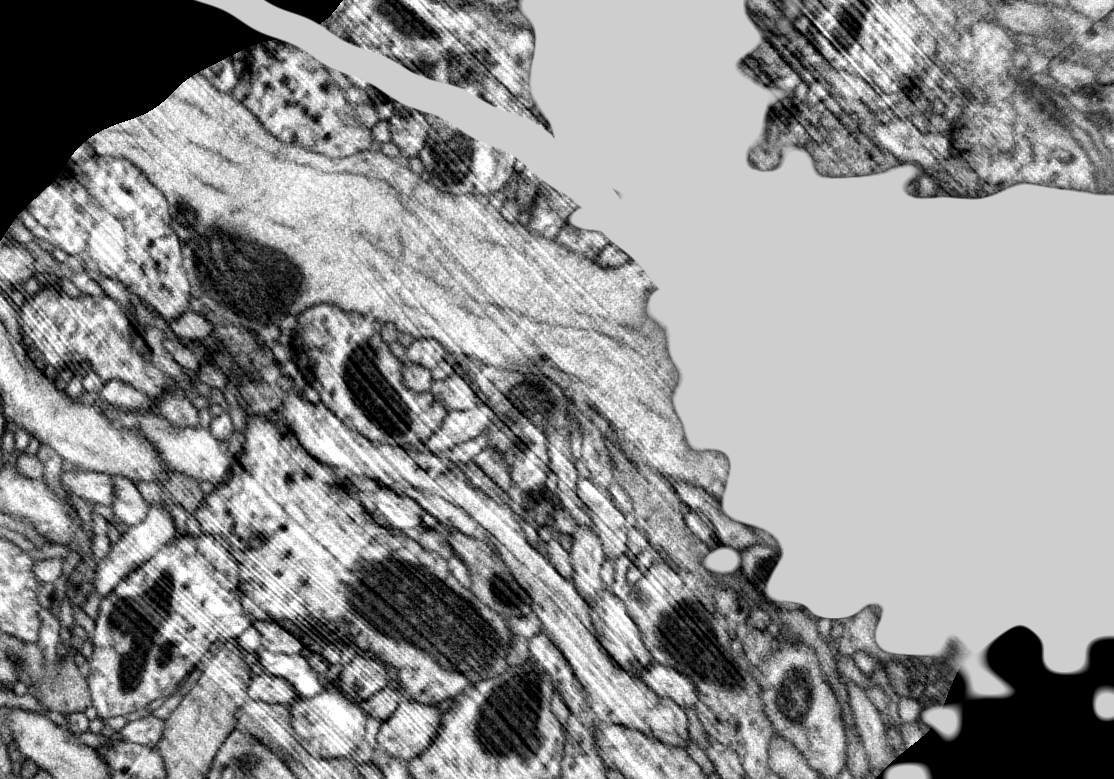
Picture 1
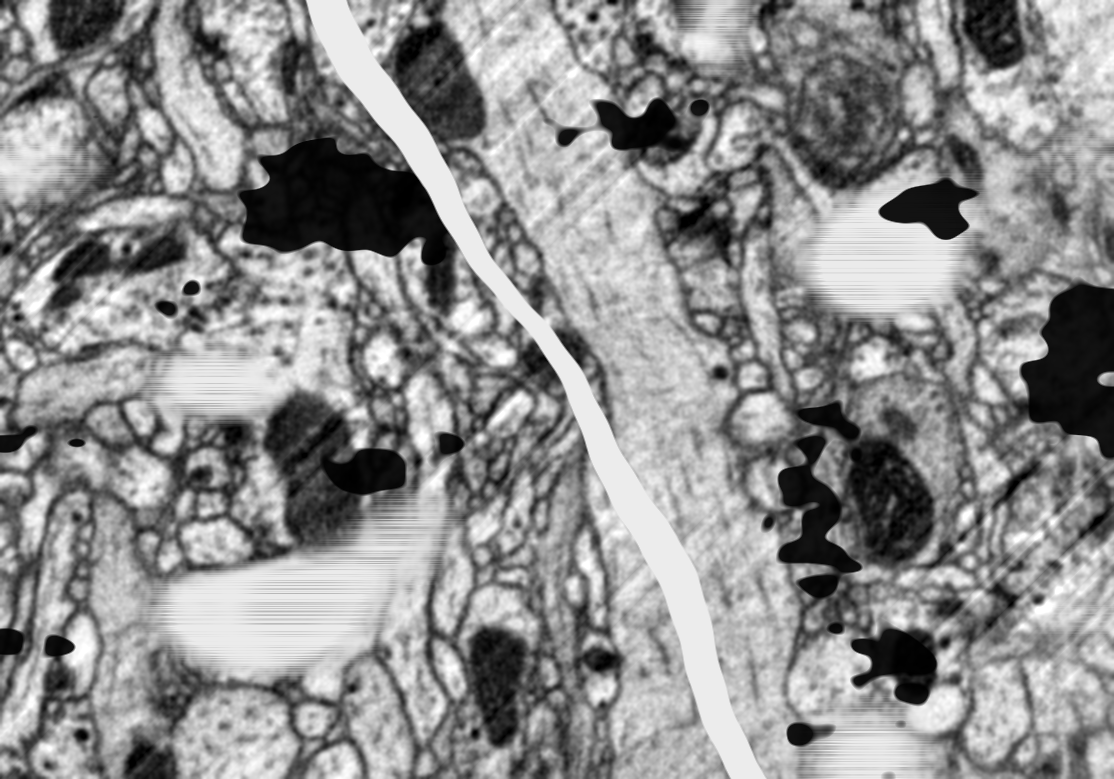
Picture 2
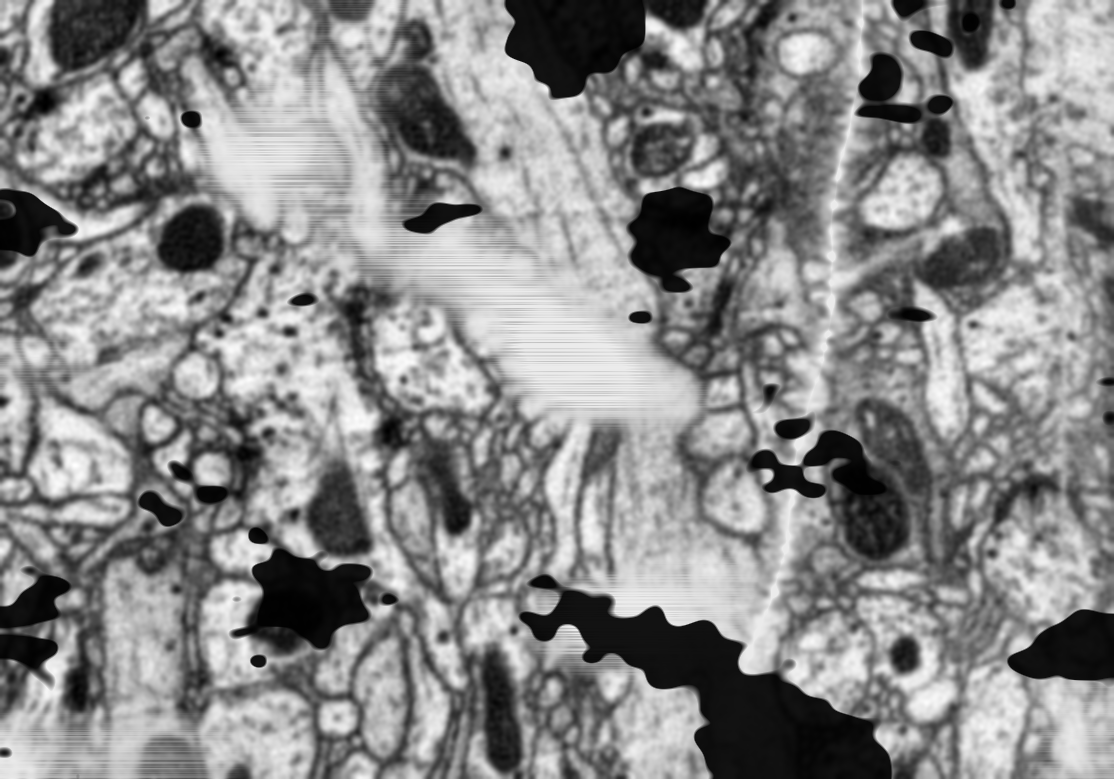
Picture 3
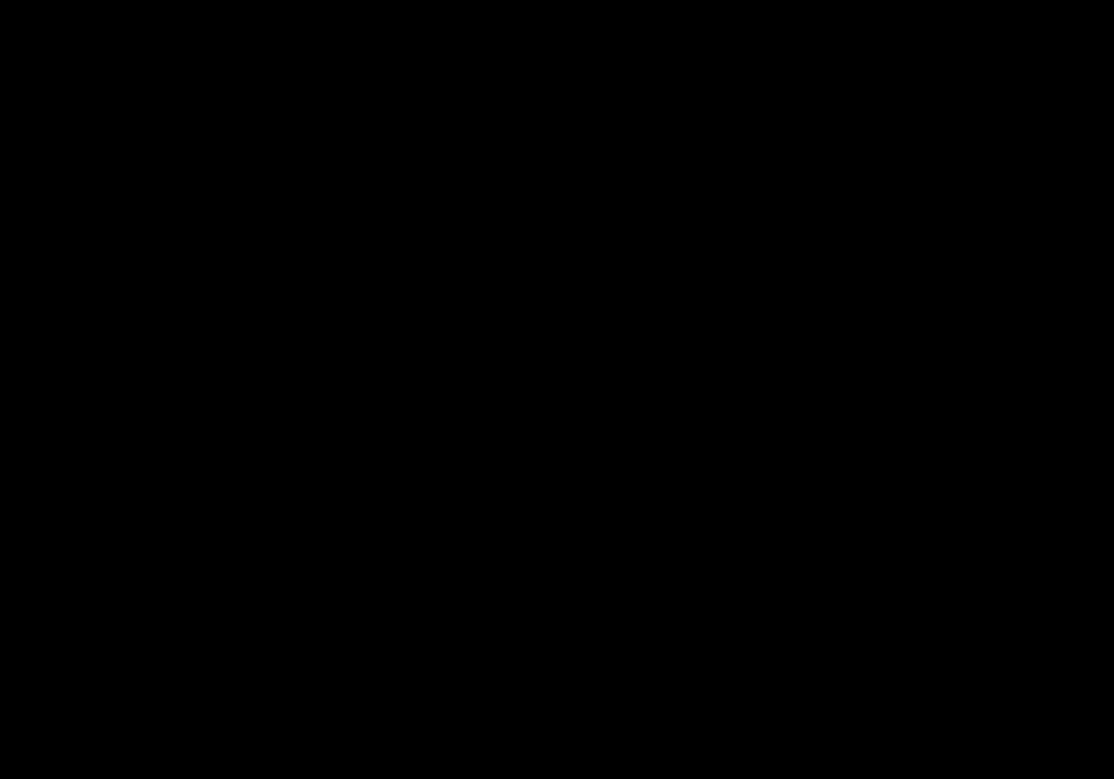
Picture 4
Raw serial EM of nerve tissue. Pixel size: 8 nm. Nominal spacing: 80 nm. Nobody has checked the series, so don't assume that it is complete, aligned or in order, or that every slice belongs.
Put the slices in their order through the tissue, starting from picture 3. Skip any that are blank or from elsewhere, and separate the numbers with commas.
3, 2, 1

